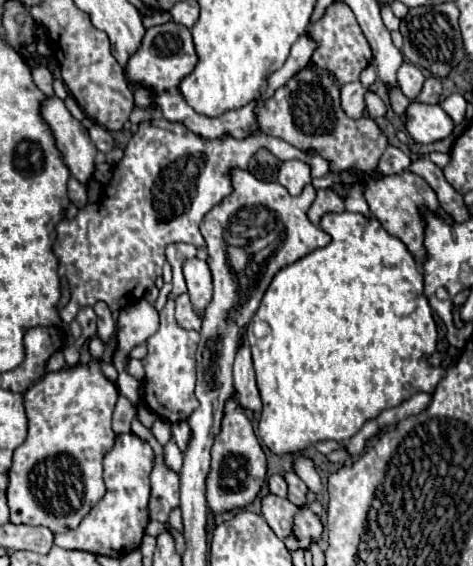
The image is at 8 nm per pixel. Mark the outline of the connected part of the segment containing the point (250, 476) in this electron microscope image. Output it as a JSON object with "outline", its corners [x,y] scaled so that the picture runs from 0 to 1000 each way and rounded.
{"outline":[[[484,708],[476,719],[467,765],[455,776],[455,804],[446,793],[446,832],[438,839],[438,896],[455,910],[471,910],[480,903],[531,892],[539,878],[552,871],[560,839],[564,839],[564,811],[535,765],[531,744],[522,740],[505,712]]]}

